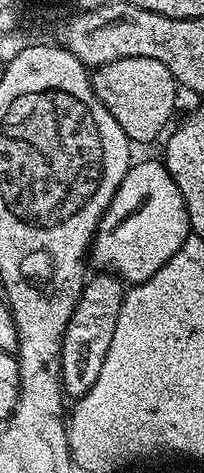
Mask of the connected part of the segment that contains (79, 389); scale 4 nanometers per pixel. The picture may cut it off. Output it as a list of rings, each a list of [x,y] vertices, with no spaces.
[[[99,273],[96,279],[86,280],[67,322],[59,354],[64,396],[71,398],[72,395],[72,400],[78,401],[85,393],[89,393],[89,389],[93,389],[93,381],[97,381],[101,374],[101,365],[105,365],[105,353],[109,353],[113,332],[117,330],[117,313],[121,313],[124,294],[125,284],[118,275]]]

